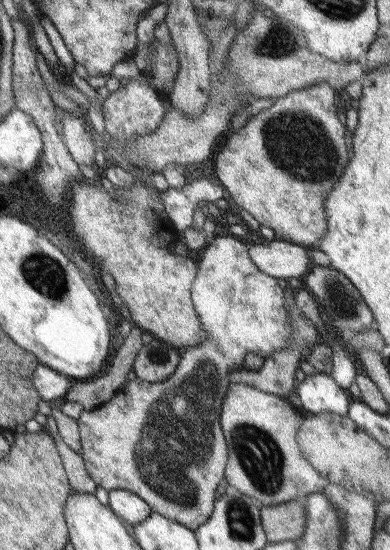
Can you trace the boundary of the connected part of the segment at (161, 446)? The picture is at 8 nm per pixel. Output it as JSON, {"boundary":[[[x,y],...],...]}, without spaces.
{"boundary":[[[225,229],[224,232],[220,230],[219,235],[216,233],[213,243],[206,247],[192,292],[208,338],[201,345],[183,349],[179,365],[167,379],[147,383],[135,378],[125,383],[109,402],[93,411],[83,411],[77,421],[85,468],[98,487],[108,492],[121,488],[136,492],[153,512],[194,531],[211,517],[213,503],[216,503],[215,491],[227,473],[228,445],[225,445],[221,428],[221,413],[230,384],[228,373],[244,365],[245,354],[257,352],[268,356],[288,346],[292,337],[284,306],[285,293],[277,285],[277,279],[261,272],[253,264],[248,246]]]}

